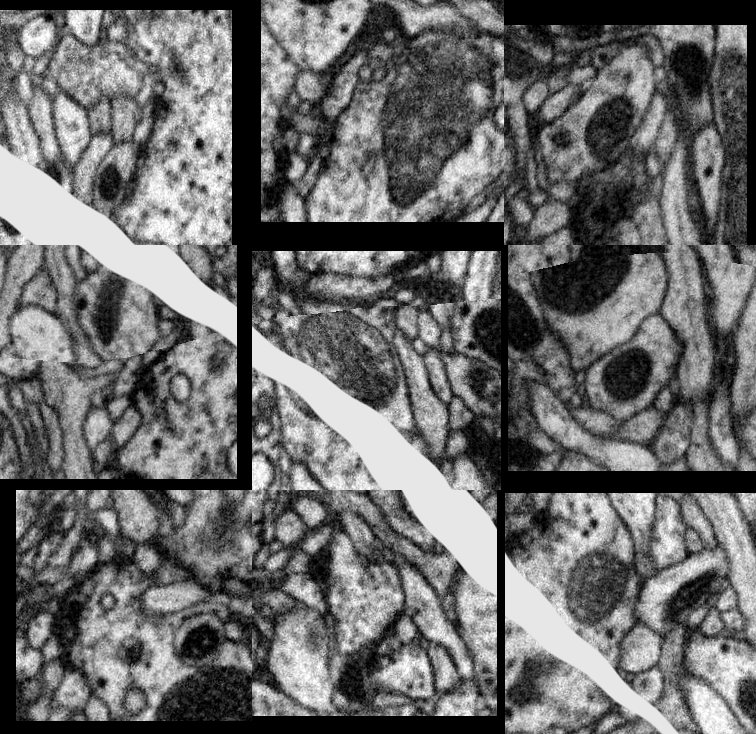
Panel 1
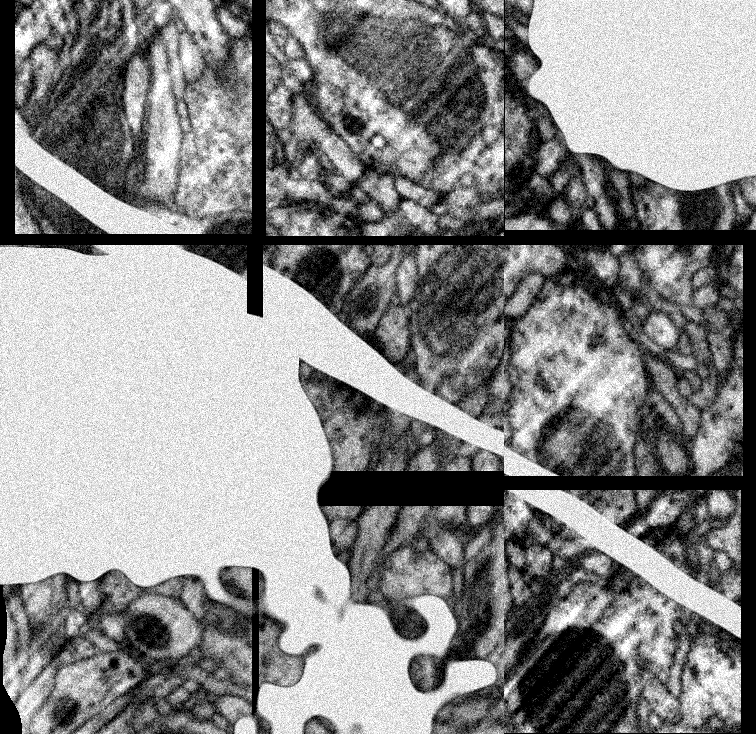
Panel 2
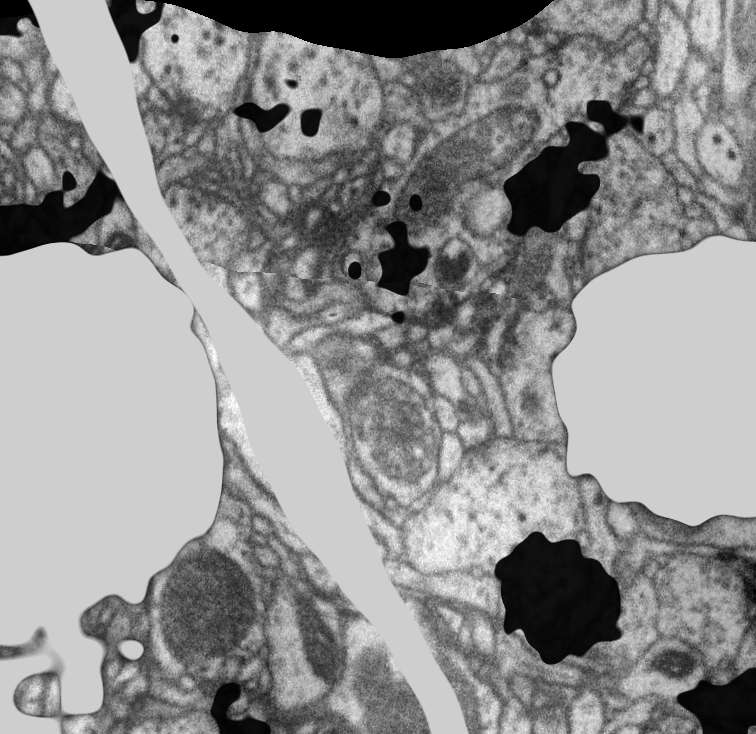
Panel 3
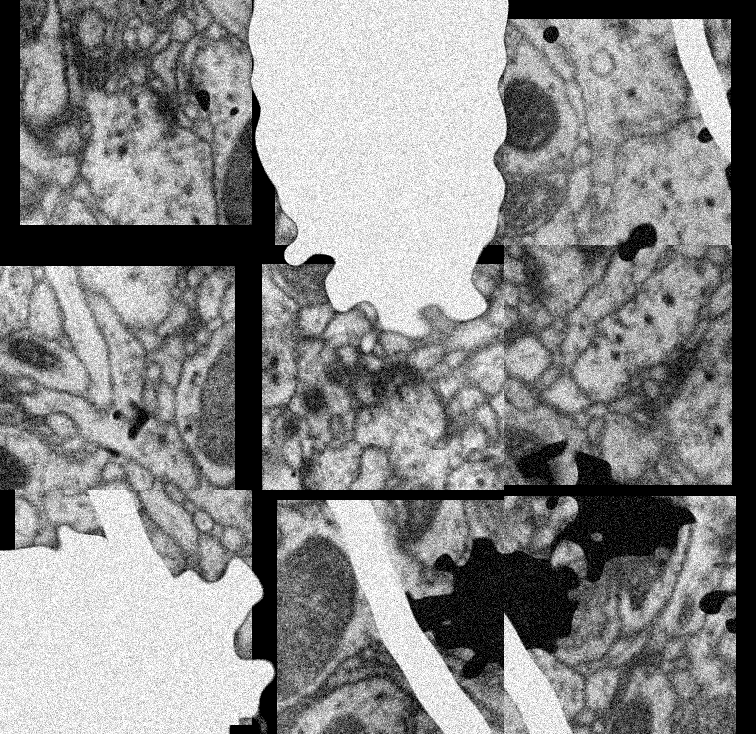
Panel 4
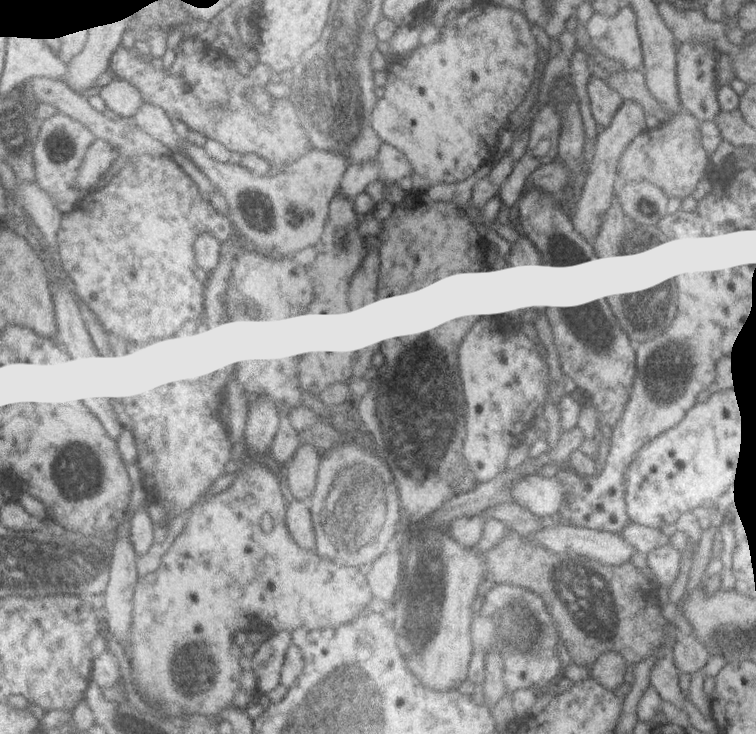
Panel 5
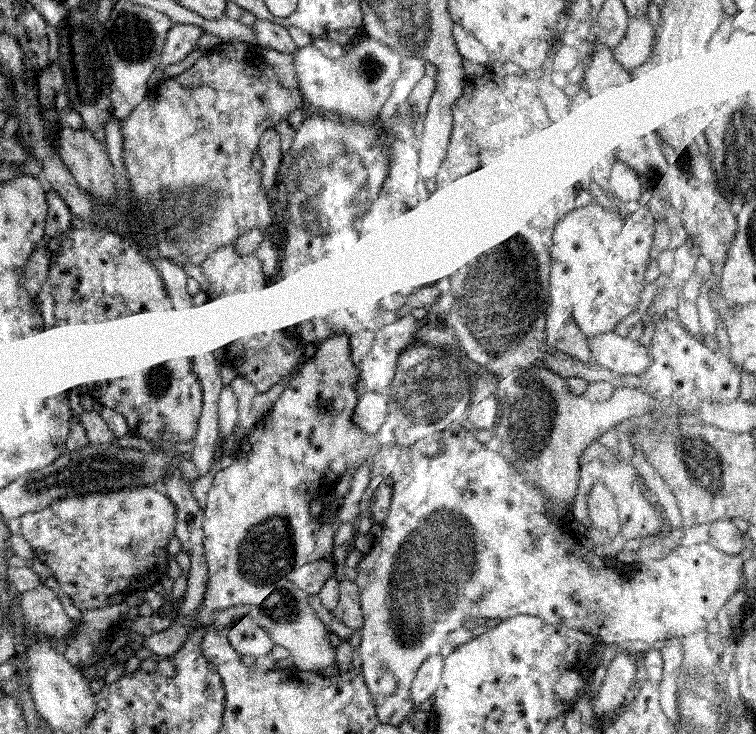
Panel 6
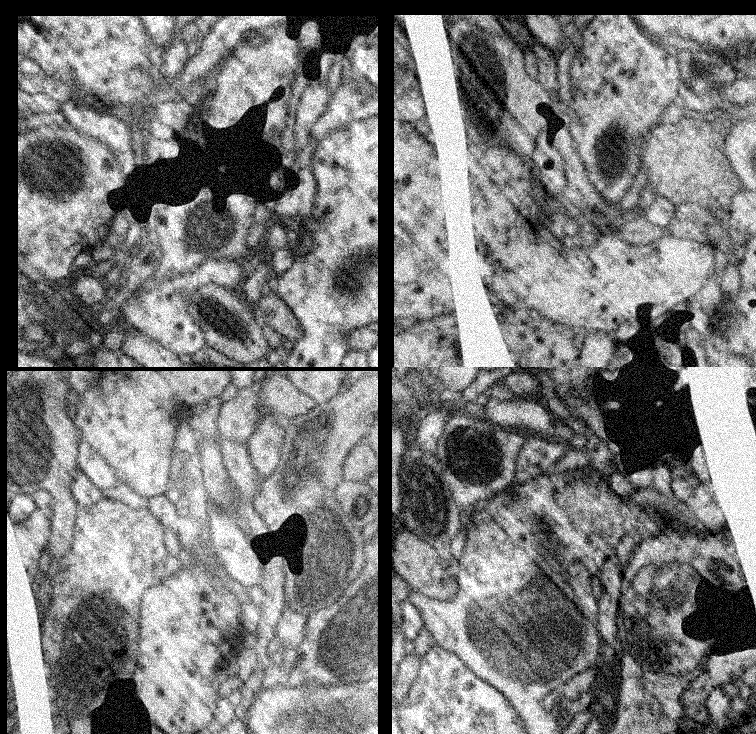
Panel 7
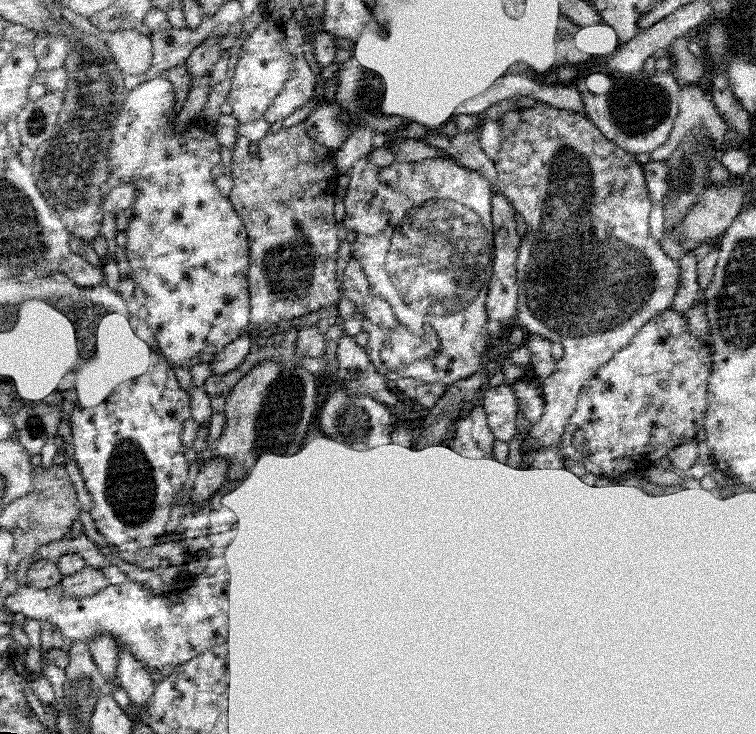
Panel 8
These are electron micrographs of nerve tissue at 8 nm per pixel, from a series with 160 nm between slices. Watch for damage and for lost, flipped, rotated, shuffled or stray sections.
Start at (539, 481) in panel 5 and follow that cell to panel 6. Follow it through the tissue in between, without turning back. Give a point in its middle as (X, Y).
(628, 359)

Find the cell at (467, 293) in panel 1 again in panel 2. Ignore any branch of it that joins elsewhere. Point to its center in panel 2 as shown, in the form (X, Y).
(311, 133)

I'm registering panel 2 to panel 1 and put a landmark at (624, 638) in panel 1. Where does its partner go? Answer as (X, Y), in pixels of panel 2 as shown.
(184, 650)

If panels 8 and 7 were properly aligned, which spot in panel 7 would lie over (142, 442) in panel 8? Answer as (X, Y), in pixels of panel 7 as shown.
(606, 100)

